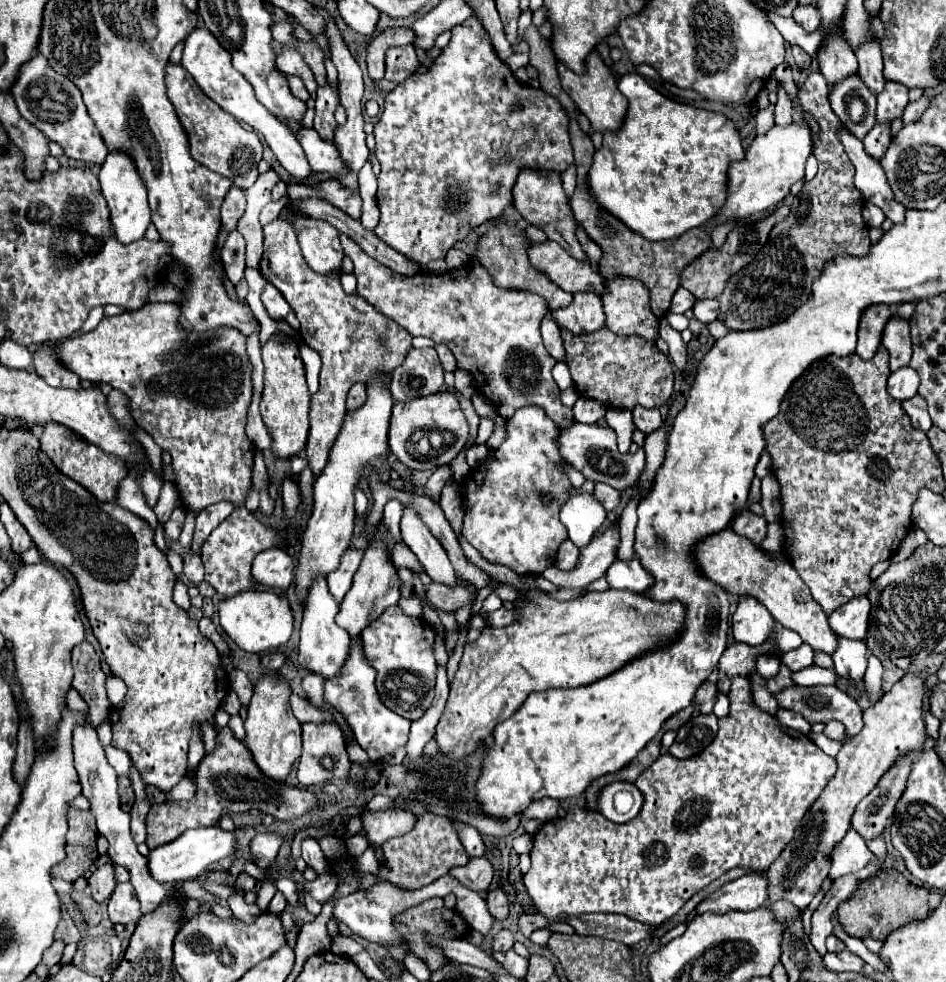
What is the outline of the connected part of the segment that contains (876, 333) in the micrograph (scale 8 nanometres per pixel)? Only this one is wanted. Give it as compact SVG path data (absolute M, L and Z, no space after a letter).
M869 306L869 310L863 312L859 322L859 342L855 350L863 360L873 358L877 346L881 344L881 334L889 318L891 318L889 306Z

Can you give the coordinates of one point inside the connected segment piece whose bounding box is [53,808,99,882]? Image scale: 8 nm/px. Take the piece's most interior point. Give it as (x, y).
(82, 837)

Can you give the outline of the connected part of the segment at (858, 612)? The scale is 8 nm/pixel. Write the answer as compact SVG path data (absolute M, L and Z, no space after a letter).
M867 596L851 598L829 616L829 626L835 634L851 640L863 640L869 626L871 602Z

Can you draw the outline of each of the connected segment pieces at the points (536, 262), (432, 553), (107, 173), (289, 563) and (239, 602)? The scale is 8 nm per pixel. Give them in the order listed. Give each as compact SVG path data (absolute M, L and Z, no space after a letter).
M541 242L531 244L527 248L529 262L535 270L543 272L553 280L559 288L575 294L575 292L595 292L603 294L603 278L597 268L587 262L579 262L571 258L557 242Z
M403 506L401 538L417 554L419 562L423 564L425 572L431 576L433 582L443 582L443 584L457 582L453 566L445 554L445 548L425 526L419 512L411 506Z
M109 152L105 162L101 164L99 182L101 182L101 192L107 200L109 212L111 212L111 224L113 224L117 240L121 244L131 244L135 240L141 240L151 224L151 218L149 218L147 190L145 190L145 184L135 170L133 160L123 152Z
M267 548L253 560L253 578L265 588L287 590L293 582L293 560L281 548Z
M245 590L235 594L233 598L225 598L219 602L219 618L221 628L229 634L229 638L245 652L269 652L277 646L285 644L293 632L293 610L287 596L279 596L269 590Z

